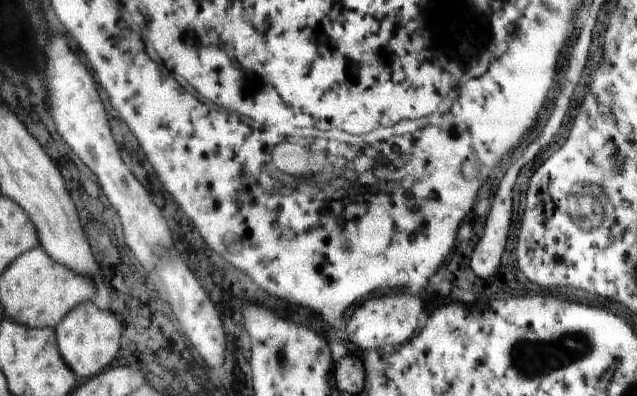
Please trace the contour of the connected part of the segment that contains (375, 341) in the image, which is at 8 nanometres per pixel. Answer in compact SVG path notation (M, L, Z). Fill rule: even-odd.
M401 293L401 295L373 297L373 299L367 299L353 313L351 321L347 323L347 335L363 351L371 351L371 349L377 349L377 347L383 347L383 345L393 345L395 347L399 343L405 343L413 335L421 311L423 311L421 299L417 299L413 295Z

